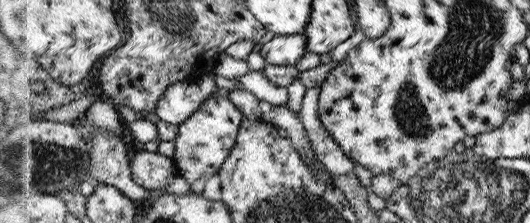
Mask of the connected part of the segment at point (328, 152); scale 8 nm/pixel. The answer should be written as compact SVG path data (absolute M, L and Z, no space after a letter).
M321 86L308 88L303 96L299 120L306 129L311 149L316 159L326 166L331 176L354 172L355 162L350 160L340 145L336 143L332 133L324 127L318 117L318 98Z

